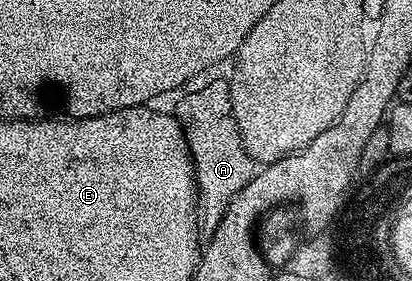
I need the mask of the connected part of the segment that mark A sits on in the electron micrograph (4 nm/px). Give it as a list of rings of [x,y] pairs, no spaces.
[[[199,92],[190,95],[178,106],[179,117],[187,131],[183,136],[193,161],[195,184],[198,189],[199,203],[199,238],[206,241],[217,233],[217,225],[221,225],[221,217],[225,217],[225,209],[229,209],[229,201],[249,185],[254,177],[257,164],[249,157],[245,145],[241,141],[241,133],[235,132],[228,114],[227,101],[219,105],[207,103],[207,95]]]

